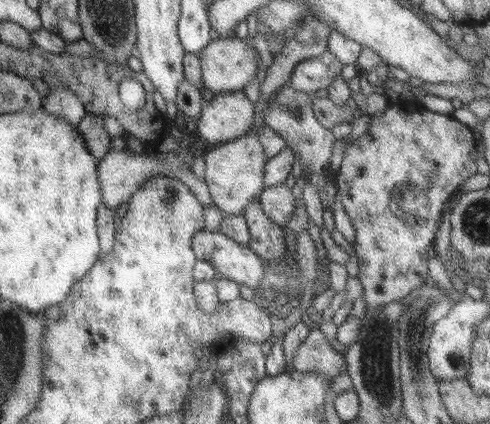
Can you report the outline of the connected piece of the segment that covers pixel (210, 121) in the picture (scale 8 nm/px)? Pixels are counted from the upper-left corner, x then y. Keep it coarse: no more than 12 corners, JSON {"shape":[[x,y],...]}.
{"shape":[[243,90],[207,96],[194,126],[208,143],[254,128]]}

